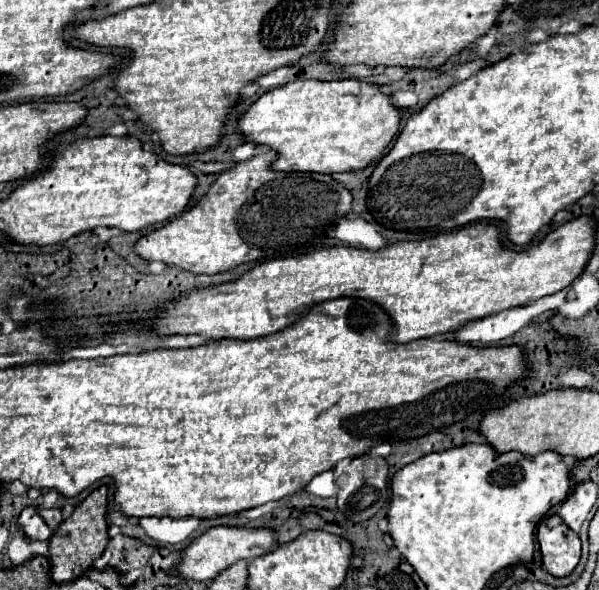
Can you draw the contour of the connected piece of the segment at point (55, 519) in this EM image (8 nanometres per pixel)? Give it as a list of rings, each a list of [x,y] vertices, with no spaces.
[[[51,508],[51,510],[39,510],[39,514],[43,516],[43,520],[49,524],[51,530],[55,530],[61,522],[63,522],[63,512],[59,508]]]

